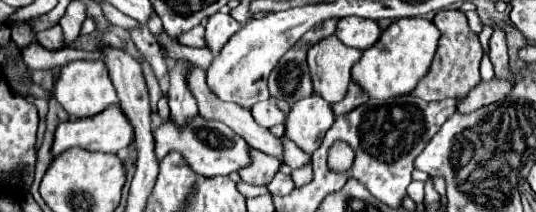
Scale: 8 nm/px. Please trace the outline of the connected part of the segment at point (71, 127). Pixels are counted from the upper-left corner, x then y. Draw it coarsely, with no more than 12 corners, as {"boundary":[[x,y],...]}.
{"boundary":[[118,106],[56,128],[52,156],[68,148],[116,154],[132,142]]}

